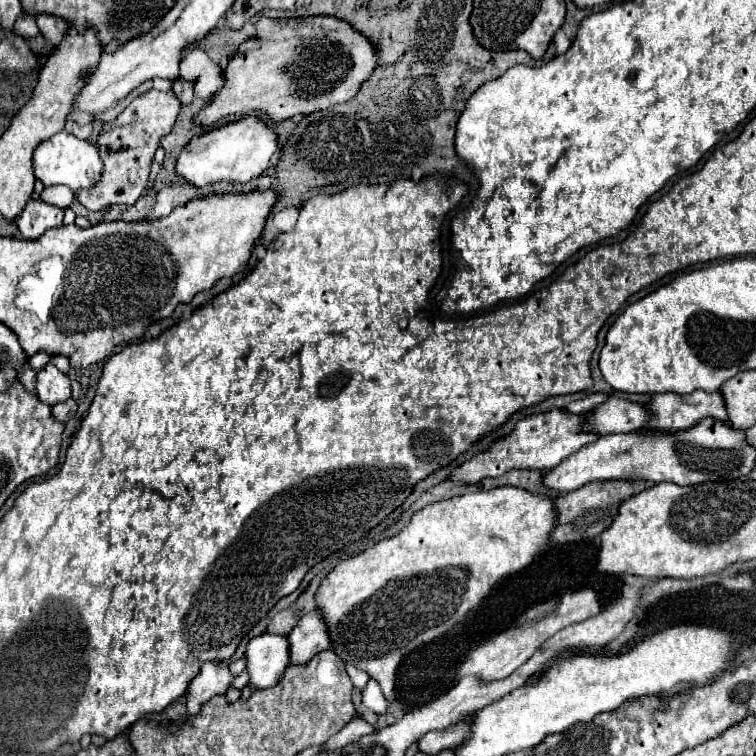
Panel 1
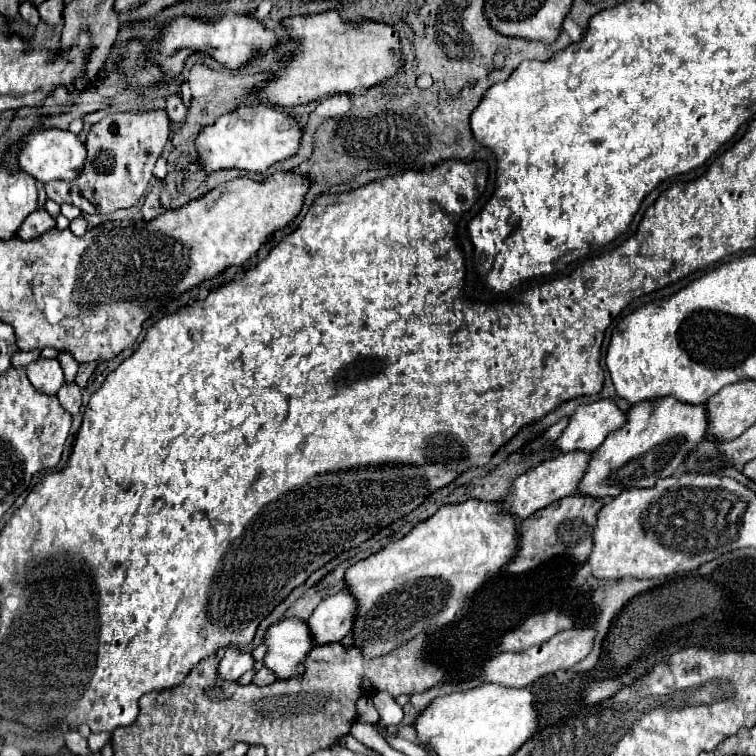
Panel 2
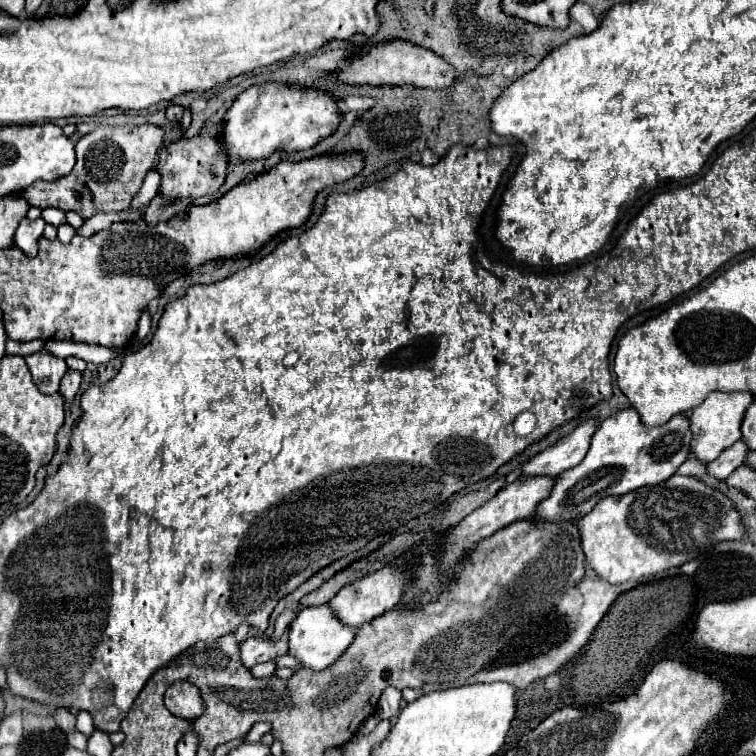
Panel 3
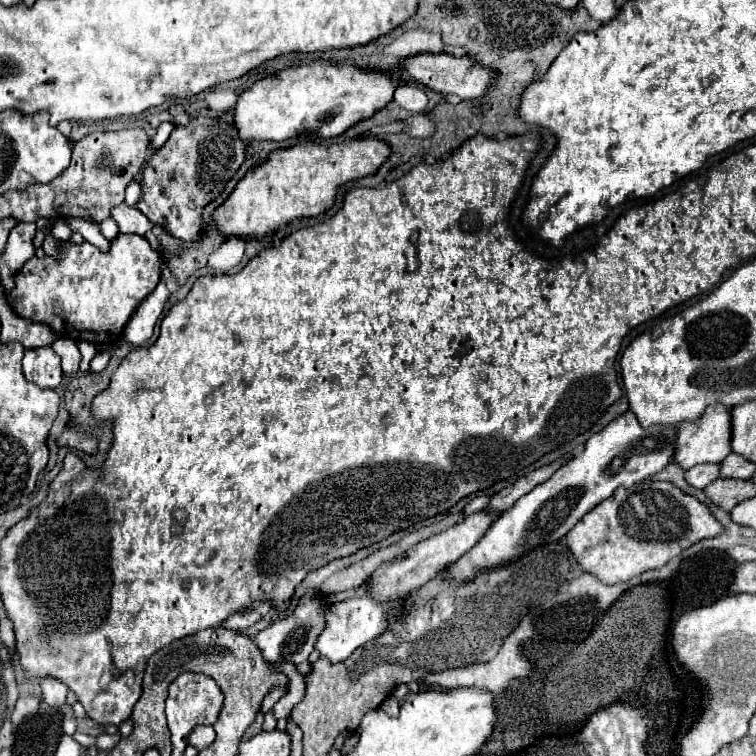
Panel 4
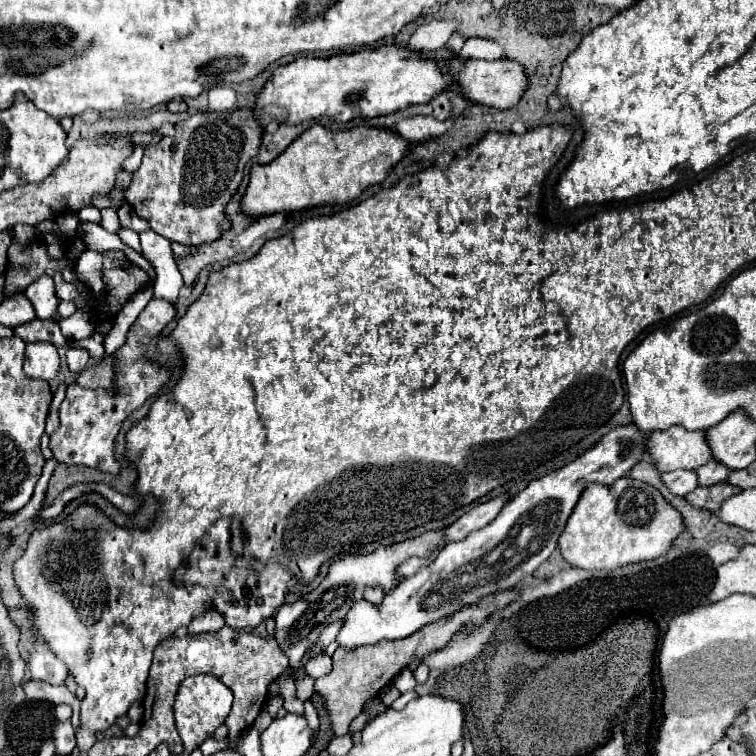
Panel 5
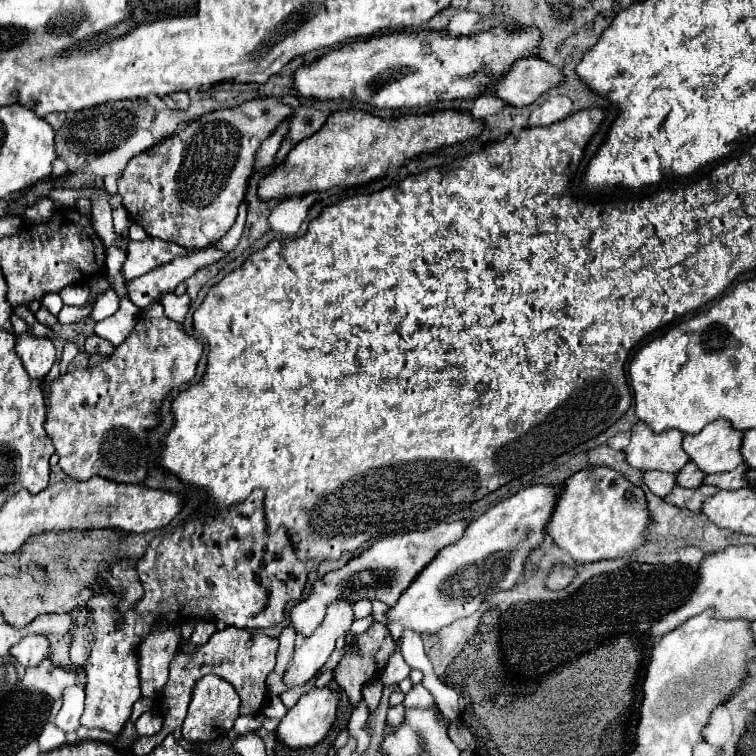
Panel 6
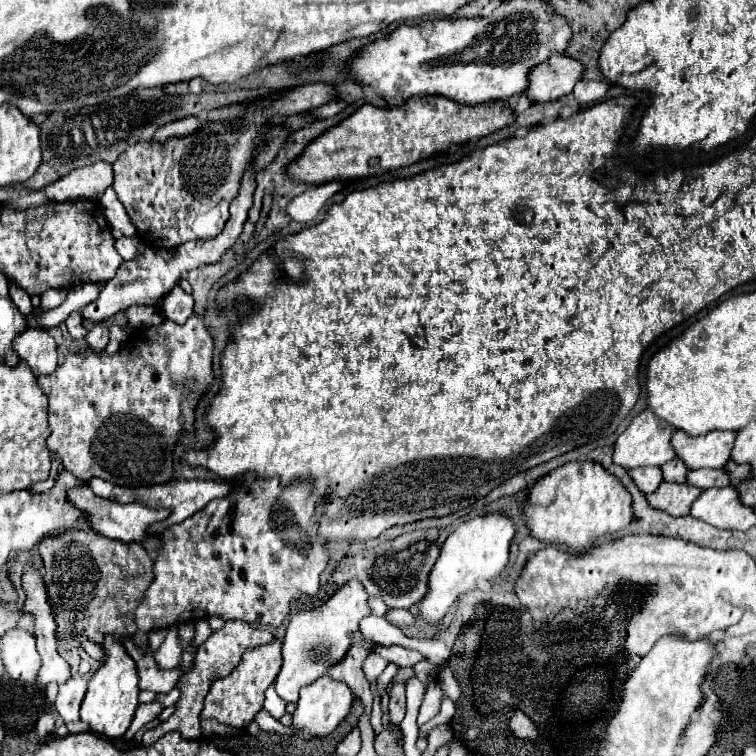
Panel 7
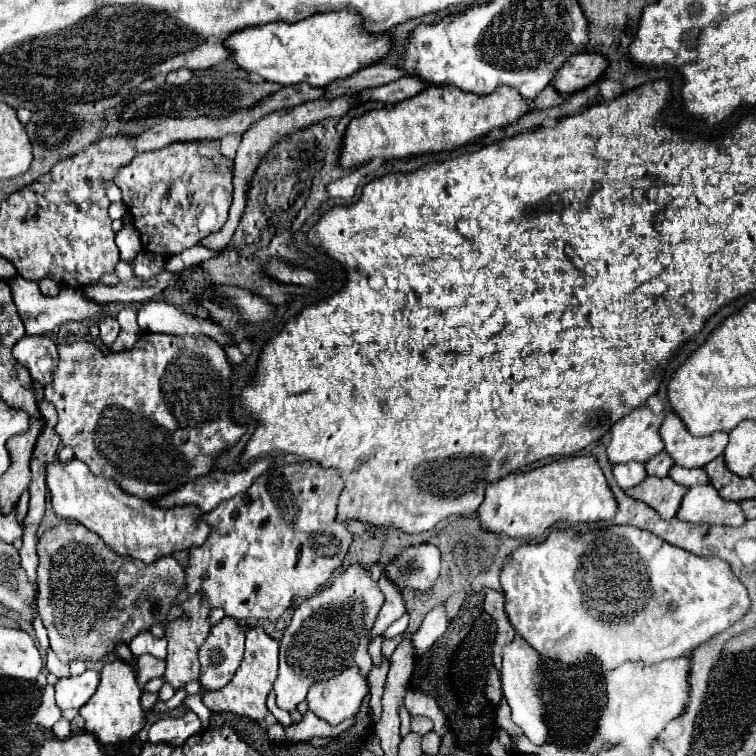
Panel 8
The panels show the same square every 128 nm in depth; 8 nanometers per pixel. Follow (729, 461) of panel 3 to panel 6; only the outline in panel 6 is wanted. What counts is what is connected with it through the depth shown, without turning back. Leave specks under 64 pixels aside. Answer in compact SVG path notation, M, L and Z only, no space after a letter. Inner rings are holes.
M644 472L644 482L654 494L662 498L668 496L668 492L672 492L678 486L676 474L668 474L668 472Z

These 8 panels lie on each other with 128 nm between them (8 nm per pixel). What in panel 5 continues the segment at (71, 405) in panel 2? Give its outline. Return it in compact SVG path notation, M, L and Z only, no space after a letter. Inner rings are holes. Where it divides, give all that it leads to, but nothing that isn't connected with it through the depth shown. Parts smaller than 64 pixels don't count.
M74 346L74 348L68 348L66 350L66 362L68 362L68 368L72 370L72 372L80 372L84 366L86 366L86 362L88 362L88 352L84 350L84 348L78 348L78 346Z

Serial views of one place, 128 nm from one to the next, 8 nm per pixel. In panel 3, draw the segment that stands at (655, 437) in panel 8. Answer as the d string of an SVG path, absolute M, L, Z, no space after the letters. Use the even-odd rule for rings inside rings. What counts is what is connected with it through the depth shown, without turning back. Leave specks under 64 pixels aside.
M714 392L710 394L698 408L692 410L692 452L702 462L712 462L718 458L718 454L732 446L736 440L742 438L742 416L746 414L746 408L754 400L750 392Z

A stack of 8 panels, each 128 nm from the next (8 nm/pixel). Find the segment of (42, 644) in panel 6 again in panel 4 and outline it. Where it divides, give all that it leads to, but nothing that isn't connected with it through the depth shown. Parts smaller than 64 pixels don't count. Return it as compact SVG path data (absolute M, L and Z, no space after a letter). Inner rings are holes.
M42 678L40 680L40 686L42 686L44 702L50 704L54 710L64 712L66 710L66 694L68 694L68 688L62 682L54 680L54 678Z

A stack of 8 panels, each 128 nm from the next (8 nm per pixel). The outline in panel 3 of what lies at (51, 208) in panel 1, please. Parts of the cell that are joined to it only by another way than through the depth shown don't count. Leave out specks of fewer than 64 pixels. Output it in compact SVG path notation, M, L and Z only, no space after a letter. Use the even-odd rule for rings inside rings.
M24 218L14 234L14 244L26 254L26 256L34 256L36 254L36 240L42 236L46 222L42 218L38 220L30 220Z

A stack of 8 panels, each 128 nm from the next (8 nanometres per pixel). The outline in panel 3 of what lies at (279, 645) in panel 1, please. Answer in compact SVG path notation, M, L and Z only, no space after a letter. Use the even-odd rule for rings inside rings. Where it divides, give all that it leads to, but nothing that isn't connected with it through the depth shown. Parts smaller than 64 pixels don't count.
M328 606L302 608L298 616L288 624L288 656L300 662L300 668L322 670L338 660L338 656L352 644L356 630L338 622Z

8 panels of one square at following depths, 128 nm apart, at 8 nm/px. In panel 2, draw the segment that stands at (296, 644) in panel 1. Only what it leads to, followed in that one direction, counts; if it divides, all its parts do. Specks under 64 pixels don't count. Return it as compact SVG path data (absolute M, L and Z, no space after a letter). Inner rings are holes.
M338 592L330 598L324 598L312 616L306 620L314 644L340 642L352 628L356 604L348 592Z

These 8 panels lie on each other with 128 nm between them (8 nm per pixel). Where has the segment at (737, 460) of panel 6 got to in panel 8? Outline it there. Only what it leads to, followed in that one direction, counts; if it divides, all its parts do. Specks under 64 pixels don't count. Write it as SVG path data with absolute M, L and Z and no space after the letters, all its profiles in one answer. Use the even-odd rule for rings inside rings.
M670 410L662 424L660 436L666 442L664 446L666 452L674 458L678 466L684 466L684 468L704 468L704 464L718 458L728 444L726 432L714 432L702 438L692 436L682 426L682 420L674 416L674 412Z

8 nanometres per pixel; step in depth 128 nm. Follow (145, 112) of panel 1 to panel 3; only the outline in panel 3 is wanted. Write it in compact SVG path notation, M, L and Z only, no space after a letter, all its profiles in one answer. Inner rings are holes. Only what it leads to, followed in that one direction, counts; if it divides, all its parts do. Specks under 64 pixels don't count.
M156 124L142 126L100 126L84 134L76 144L76 166L72 174L54 182L36 182L26 188L24 196L32 206L74 210L82 218L98 212L124 212L130 208L132 198L140 190L144 176L154 168L156 154L164 142L164 128Z

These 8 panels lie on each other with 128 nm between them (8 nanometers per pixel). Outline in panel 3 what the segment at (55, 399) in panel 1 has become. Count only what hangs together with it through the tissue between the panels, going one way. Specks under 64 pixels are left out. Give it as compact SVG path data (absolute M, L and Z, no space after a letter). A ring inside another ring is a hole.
M36 352L26 356L26 364L32 372L32 380L42 394L56 394L62 376L68 372L68 366L62 358L56 358L46 352Z

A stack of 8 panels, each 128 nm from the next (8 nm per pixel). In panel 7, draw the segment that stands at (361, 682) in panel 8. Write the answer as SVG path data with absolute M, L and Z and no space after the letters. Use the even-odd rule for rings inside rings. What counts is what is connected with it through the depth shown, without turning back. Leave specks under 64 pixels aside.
M328 676L318 678L314 684L302 688L302 692L300 692L298 708L292 714L292 726L296 728L296 734L298 736L328 736L330 732L336 730L336 726L350 712L352 700L354 700L354 694L344 682L336 682Z

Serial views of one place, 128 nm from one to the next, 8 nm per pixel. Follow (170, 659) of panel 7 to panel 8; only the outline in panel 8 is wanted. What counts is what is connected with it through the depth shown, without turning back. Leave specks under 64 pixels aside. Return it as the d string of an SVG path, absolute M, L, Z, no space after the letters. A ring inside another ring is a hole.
M150 654L140 656L140 658L138 658L138 674L136 674L136 680L138 680L140 688L142 688L148 680L160 678L160 676L164 674L164 668L166 668L164 660L158 660L158 658L150 656Z

